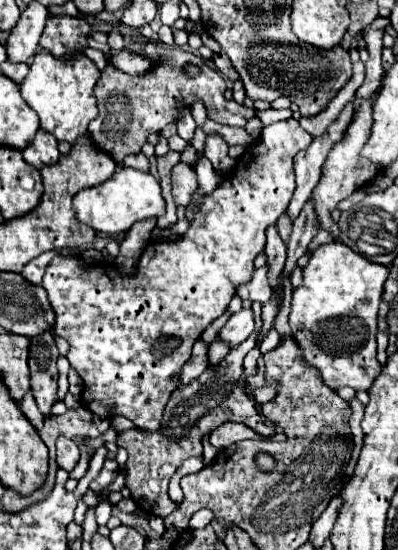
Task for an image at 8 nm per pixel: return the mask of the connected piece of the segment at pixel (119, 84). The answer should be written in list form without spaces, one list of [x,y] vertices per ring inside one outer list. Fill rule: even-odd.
[[[134,41],[130,49],[138,53],[146,53],[152,59],[168,57],[170,69],[158,65],[156,71],[150,71],[150,75],[136,75],[136,77],[126,75],[110,65],[106,65],[106,69],[102,71],[102,77],[96,85],[96,99],[98,99],[100,115],[90,123],[88,133],[92,137],[92,143],[104,153],[108,153],[116,161],[118,167],[124,163],[126,155],[140,153],[150,133],[160,133],[168,123],[174,123],[178,119],[178,103],[182,103],[184,107],[192,107],[192,103],[202,101],[208,111],[208,119],[222,125],[234,125],[234,127],[244,127],[246,121],[256,115],[256,109],[238,105],[236,101],[226,101],[224,99],[226,83],[222,75],[210,69],[200,57],[186,53],[182,47],[170,49],[160,43]],[[186,65],[200,67],[200,75],[188,77],[184,69]]]

